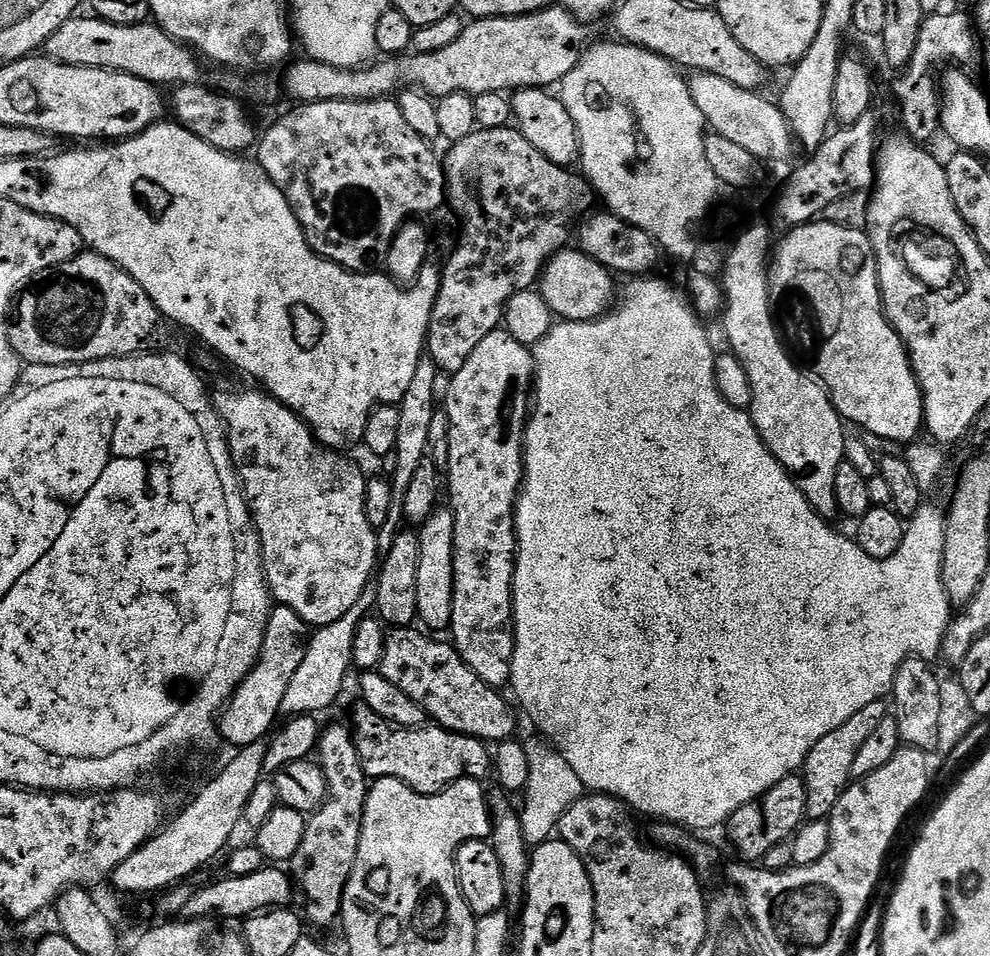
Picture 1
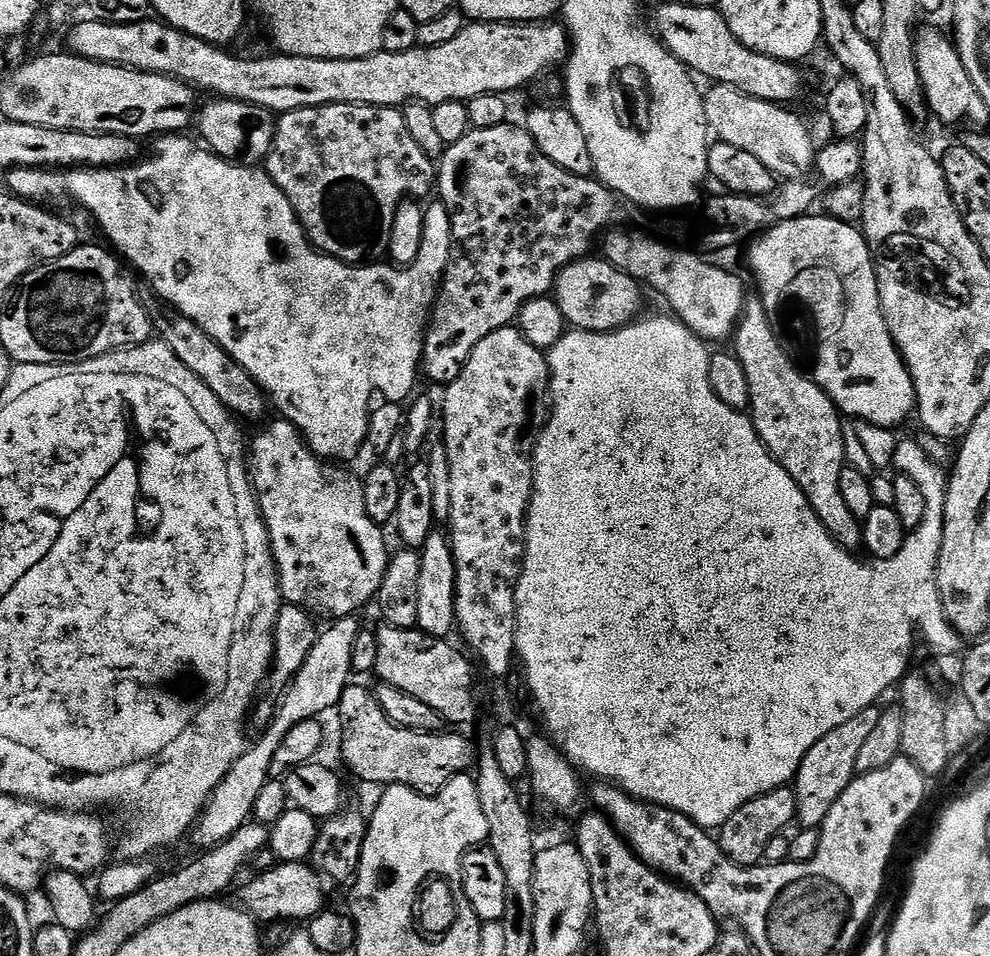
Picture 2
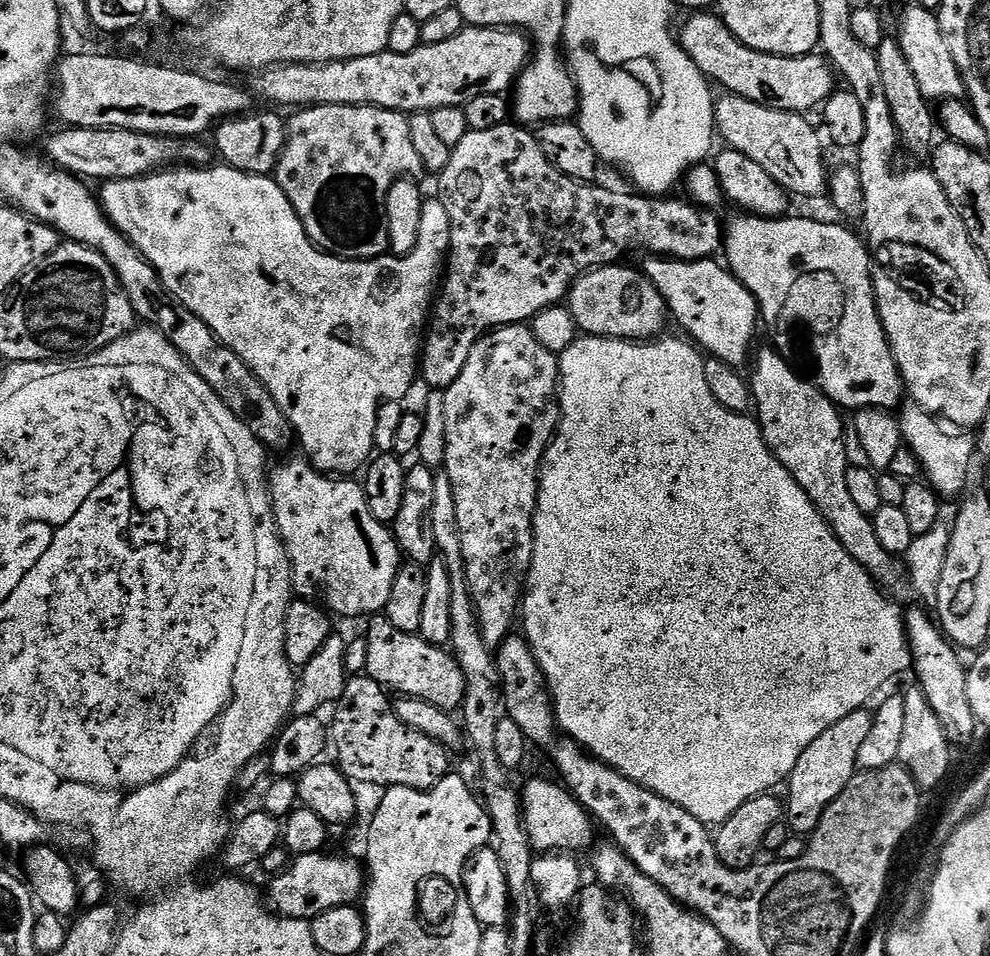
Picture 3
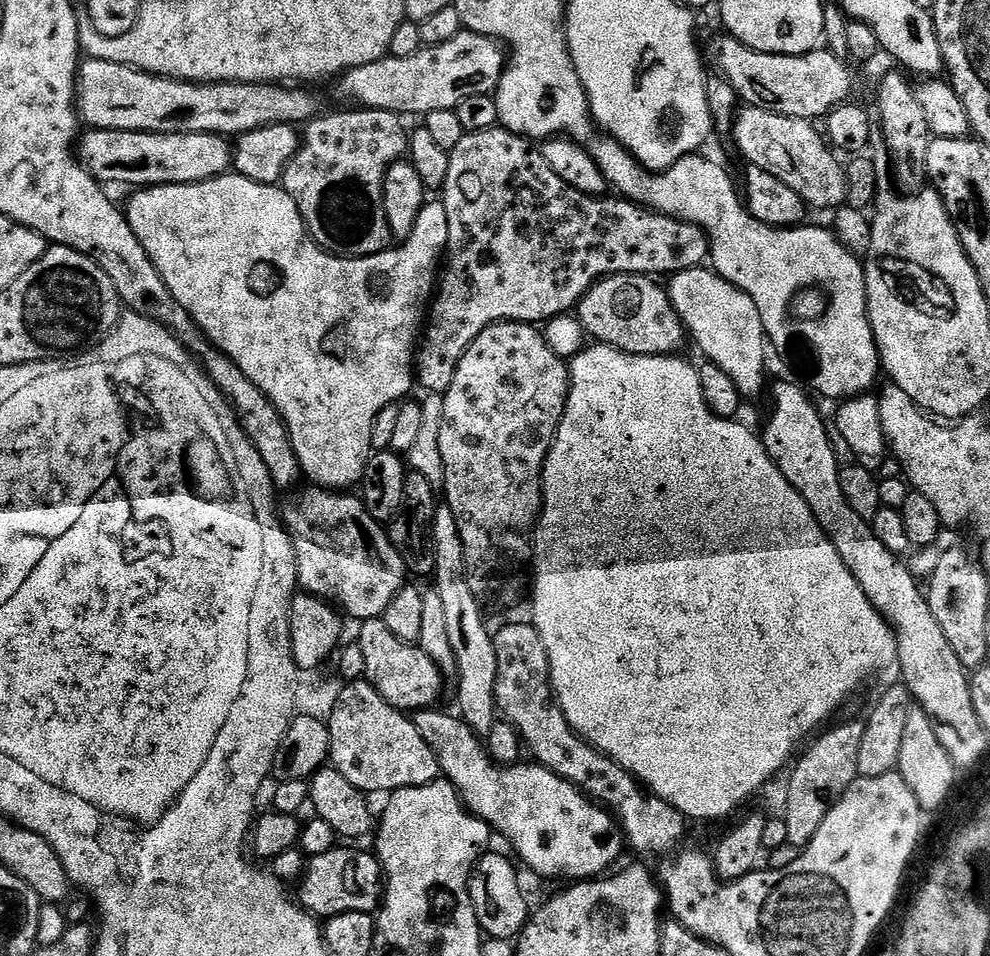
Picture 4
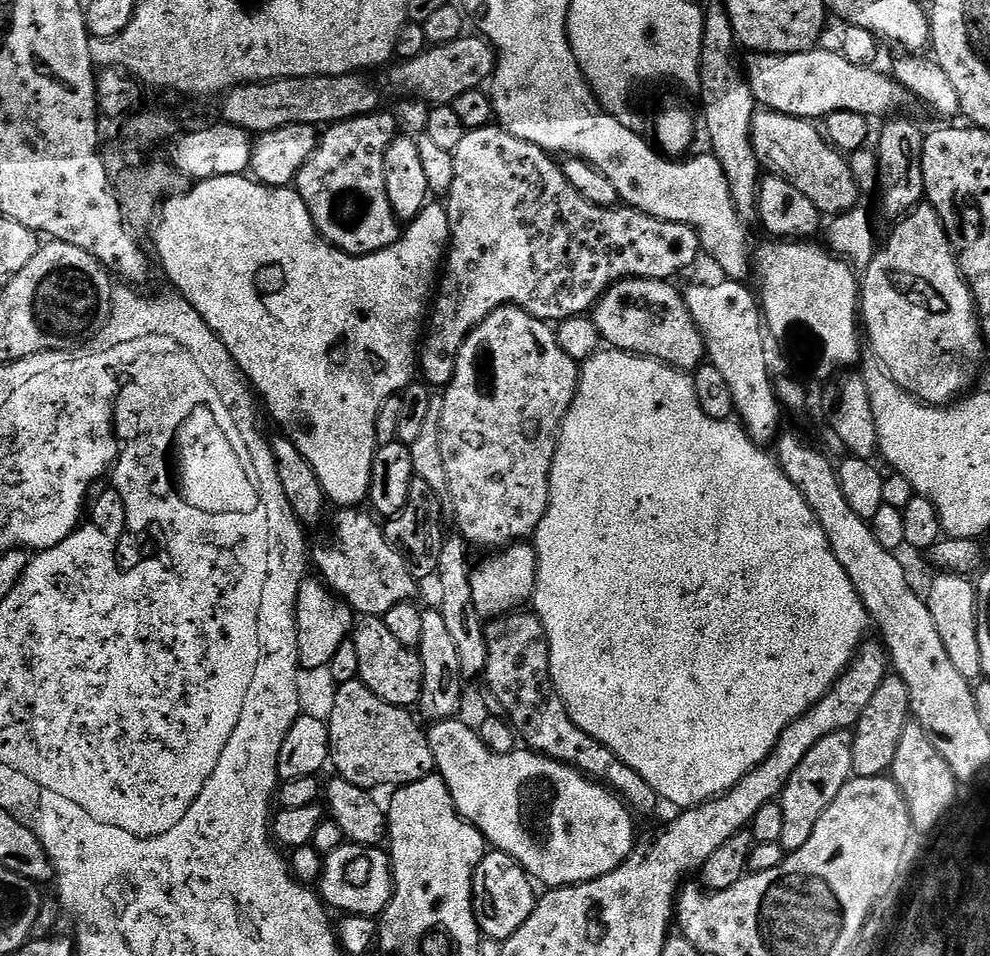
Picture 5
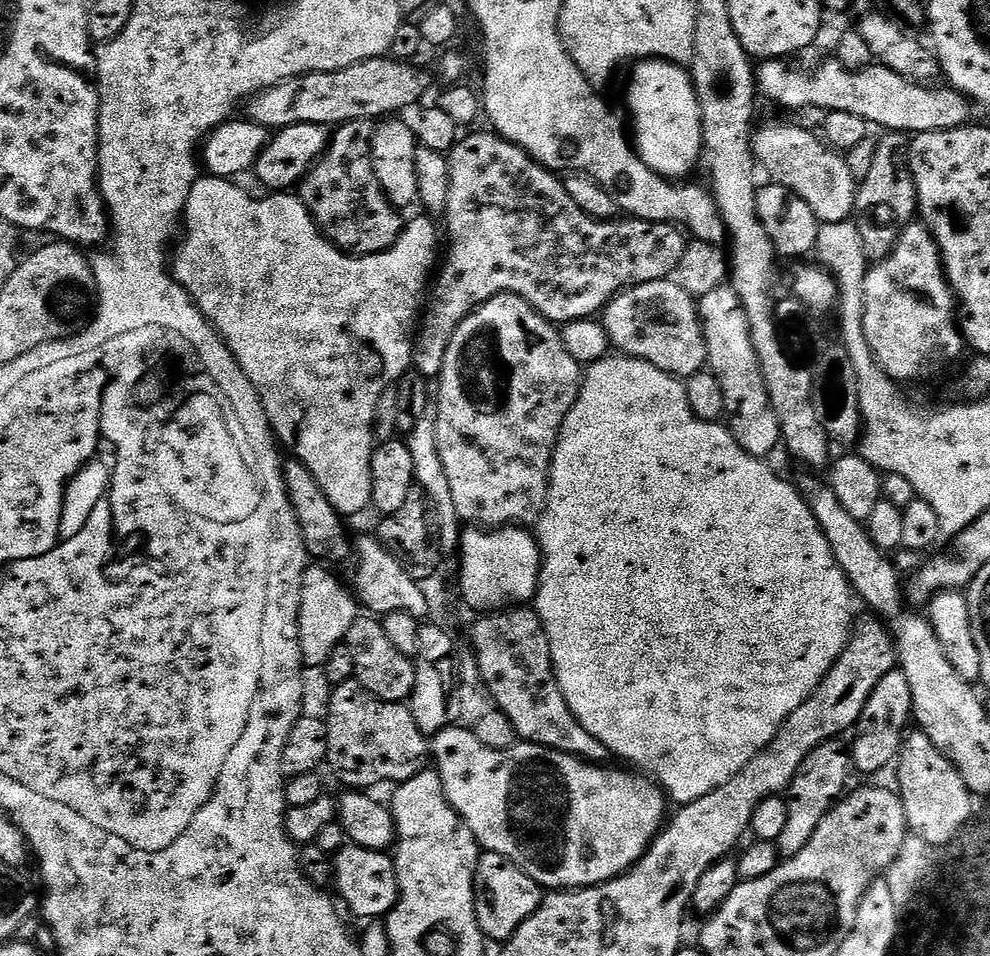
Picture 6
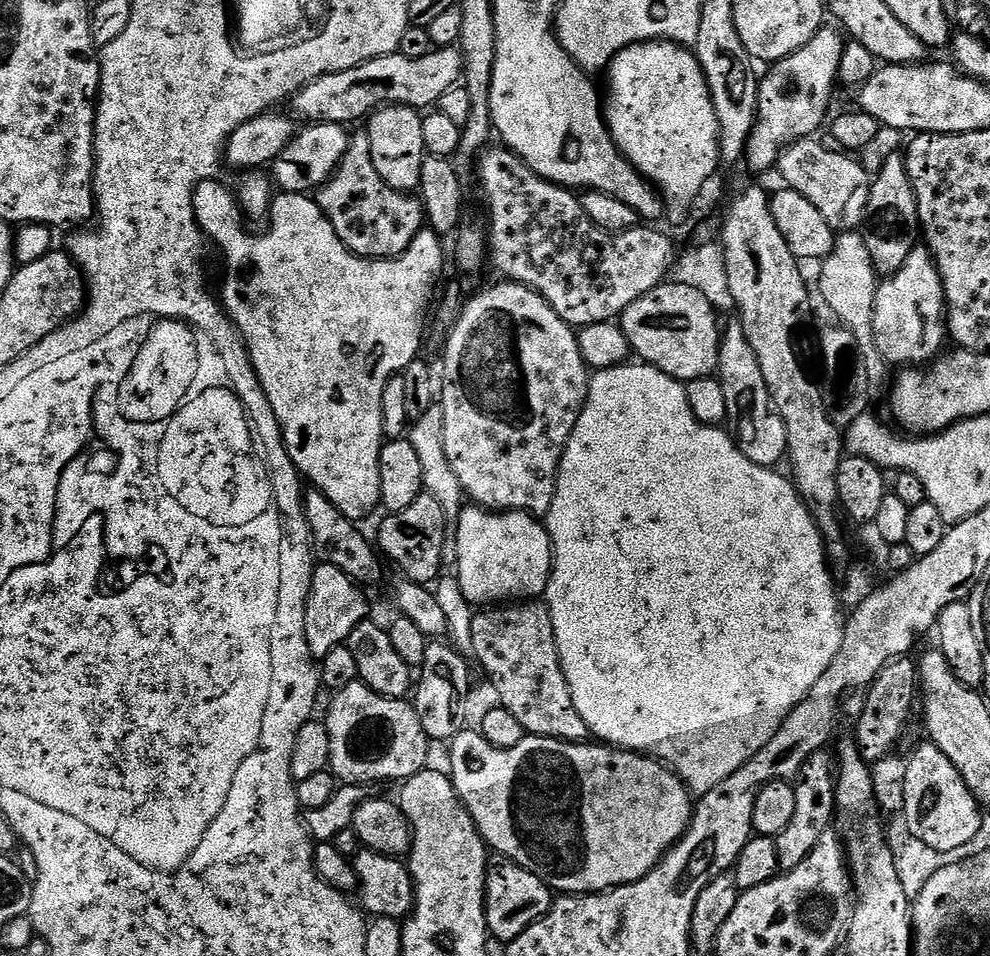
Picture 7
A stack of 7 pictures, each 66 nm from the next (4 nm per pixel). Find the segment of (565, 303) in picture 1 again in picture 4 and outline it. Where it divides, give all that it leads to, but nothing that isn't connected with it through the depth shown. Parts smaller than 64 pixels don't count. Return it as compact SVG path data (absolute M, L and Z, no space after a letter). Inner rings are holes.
M606 276L597 280L579 302L580 325L593 341L607 344L620 352L628 352L631 356L670 356L679 353L684 340L686 344L686 329L678 318L667 291L656 284L659 283L651 276Z

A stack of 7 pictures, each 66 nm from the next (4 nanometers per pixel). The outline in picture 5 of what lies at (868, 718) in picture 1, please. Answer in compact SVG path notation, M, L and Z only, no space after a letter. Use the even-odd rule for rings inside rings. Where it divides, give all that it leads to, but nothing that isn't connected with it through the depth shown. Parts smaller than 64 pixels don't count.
M835 732L826 734L822 742L817 742L810 746L806 758L798 762L798 770L790 774L786 782L784 791L778 797L778 803L782 810L782 819L785 824L782 825L782 838L780 844L785 853L797 852L810 842L814 834L814 826L818 826L818 818L826 814L830 802L842 794L842 786L846 786L848 781L853 779L852 759L854 750L852 749L852 732Z

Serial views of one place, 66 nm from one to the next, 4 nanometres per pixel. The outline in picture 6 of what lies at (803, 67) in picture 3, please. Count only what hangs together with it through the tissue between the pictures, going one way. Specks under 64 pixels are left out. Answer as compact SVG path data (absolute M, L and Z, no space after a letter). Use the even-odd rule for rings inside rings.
M784 58L765 60L756 68L756 87L759 95L784 108L824 108L825 113L845 112L858 114L868 125L876 124L888 132L902 132L905 134L919 134L922 132L949 132L952 128L962 128L969 123L968 120L974 111L974 105L968 97L963 96L951 86L929 86L924 82L907 80L902 74L894 74L894 70L883 66L864 68L861 72L847 72L840 61L829 58L821 68L813 72L803 72L800 68L791 68L789 61Z

